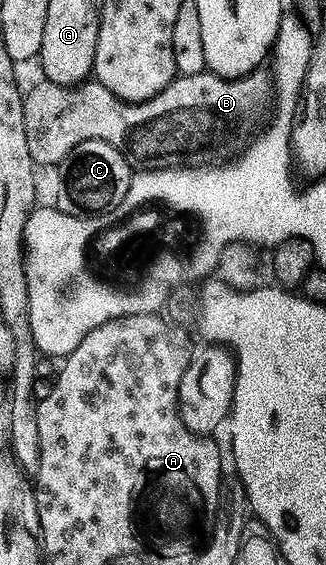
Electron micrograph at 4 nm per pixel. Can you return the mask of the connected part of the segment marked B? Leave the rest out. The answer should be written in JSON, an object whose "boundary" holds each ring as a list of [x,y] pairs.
{"boundary":[[[207,69],[193,75],[177,74],[172,83],[162,89],[162,93],[141,103],[128,103],[122,97],[114,97],[110,89],[95,81],[85,81],[71,87],[63,87],[45,78],[39,82],[29,91],[27,88],[23,97],[26,146],[30,149],[33,162],[42,166],[63,163],[74,145],[95,139],[106,141],[106,145],[114,145],[118,153],[125,155],[129,163],[140,169],[216,165],[231,160],[248,146],[253,136],[261,130],[274,103],[274,84],[271,70],[268,69],[257,69],[237,79],[223,79]]]}

